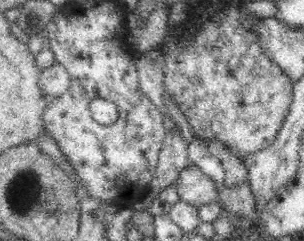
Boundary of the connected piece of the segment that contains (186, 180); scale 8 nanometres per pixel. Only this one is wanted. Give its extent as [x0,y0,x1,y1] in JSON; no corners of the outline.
[178,163,222,208]

